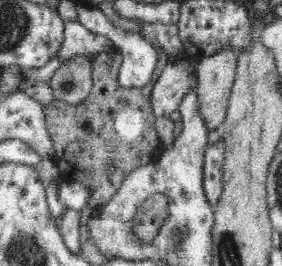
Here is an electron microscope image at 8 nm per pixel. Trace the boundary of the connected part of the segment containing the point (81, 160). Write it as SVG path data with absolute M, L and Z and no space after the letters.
M159 50L157 65L153 71L151 81L141 88L125 89L119 86L118 73L123 56L120 51L101 52L91 56L91 71L93 88L85 102L69 104L61 100L54 100L44 111L48 132L53 141L54 153L51 159L59 168L60 178L64 181L78 182L85 185L89 191L88 207L97 209L104 205L109 198L121 187L123 180L137 167L151 163L157 153L157 137L155 137L156 116L151 108L151 93L160 73L167 64L169 55Z

